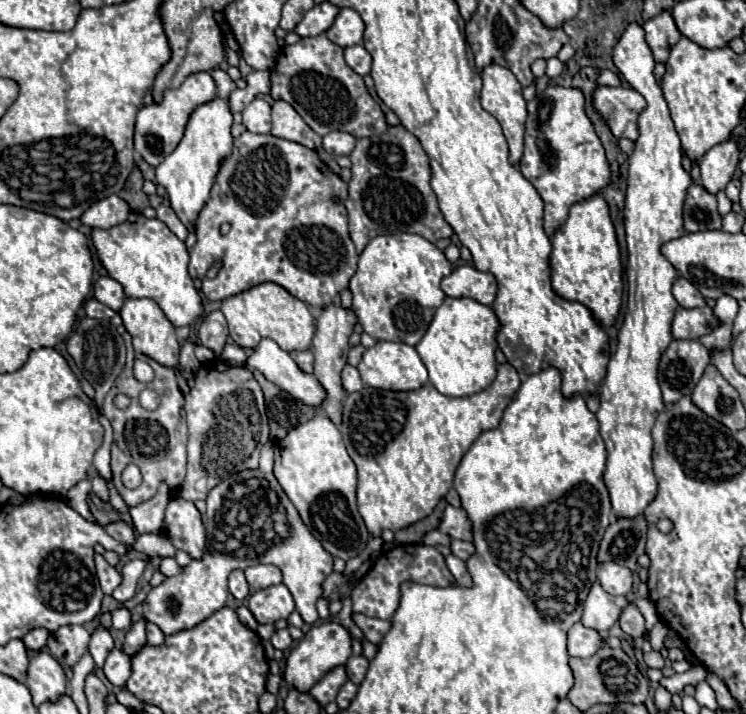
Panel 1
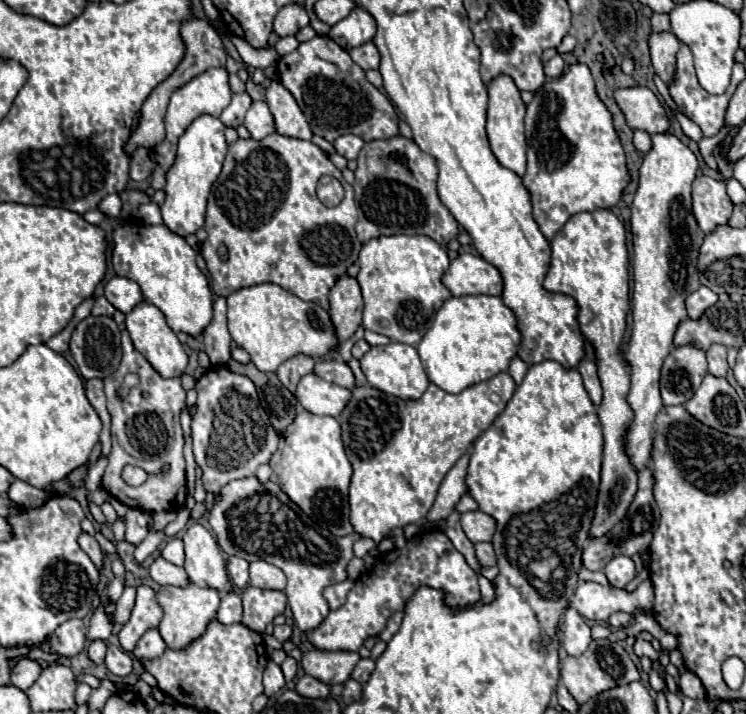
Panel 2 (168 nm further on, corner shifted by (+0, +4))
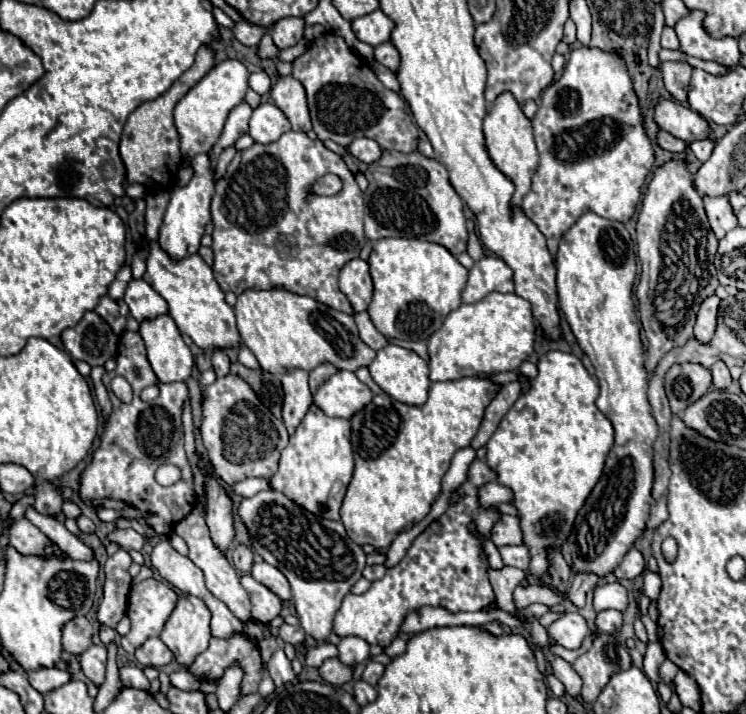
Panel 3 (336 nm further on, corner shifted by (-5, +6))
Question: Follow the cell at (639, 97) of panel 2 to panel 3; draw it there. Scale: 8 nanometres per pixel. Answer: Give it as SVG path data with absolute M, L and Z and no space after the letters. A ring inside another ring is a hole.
M661 98L655 104L655 122L661 130L685 142L709 138L707 122L697 112L693 112L691 108L685 108L675 100Z

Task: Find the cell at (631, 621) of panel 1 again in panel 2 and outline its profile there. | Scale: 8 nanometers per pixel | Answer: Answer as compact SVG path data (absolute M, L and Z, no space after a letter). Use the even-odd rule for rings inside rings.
M616 612L616 614L612 614L610 618L608 618L608 624L612 626L612 628L624 628L624 626L628 626L630 624L630 620L632 620L632 616L630 614L626 614L626 612Z

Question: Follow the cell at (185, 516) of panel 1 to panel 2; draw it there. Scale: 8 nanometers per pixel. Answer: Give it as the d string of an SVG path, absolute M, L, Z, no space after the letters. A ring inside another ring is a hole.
M194 522L182 536L186 562L184 570L192 584L200 588L214 588L220 594L230 592L232 584L226 572L226 562L216 538L198 522Z

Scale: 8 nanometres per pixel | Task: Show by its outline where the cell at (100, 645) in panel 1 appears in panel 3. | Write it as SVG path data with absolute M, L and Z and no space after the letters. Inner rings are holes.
M93 644L81 654L81 668L85 676L91 678L97 686L103 684L105 662L107 662L107 648L103 644Z

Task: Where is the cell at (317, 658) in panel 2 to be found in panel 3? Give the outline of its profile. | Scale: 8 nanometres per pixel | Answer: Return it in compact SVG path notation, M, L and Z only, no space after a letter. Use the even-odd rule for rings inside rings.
M349 636L349 638L341 638L341 642L337 644L337 658L345 664L345 666L355 666L363 660L369 658L369 644L357 636Z

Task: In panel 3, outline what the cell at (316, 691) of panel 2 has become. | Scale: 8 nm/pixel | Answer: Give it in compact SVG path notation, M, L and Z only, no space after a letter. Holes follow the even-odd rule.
M329 658L321 664L319 668L319 676L323 678L323 682L331 684L331 686L343 686L345 682L351 680L351 668L343 666L337 658Z

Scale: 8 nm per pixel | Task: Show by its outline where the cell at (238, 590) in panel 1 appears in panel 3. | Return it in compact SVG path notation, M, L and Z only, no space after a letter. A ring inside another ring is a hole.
M237 546L233 552L233 566L241 574L249 574L251 566L253 566L253 552L247 546Z

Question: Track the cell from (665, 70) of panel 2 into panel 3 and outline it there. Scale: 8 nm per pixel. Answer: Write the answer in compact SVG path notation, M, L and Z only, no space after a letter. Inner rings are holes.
M663 62L661 74L665 88L671 92L671 96L679 102L687 100L687 84L691 78L691 66L687 62Z

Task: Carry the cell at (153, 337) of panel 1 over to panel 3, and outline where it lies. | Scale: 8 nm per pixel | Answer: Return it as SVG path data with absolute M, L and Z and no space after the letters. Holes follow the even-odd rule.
M161 314L139 322L139 334L147 348L147 358L159 382L187 380L193 372L193 354L183 342L173 318Z

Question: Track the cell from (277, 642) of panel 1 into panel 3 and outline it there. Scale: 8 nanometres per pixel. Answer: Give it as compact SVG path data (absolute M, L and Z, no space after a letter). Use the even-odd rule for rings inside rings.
M283 624L279 628L279 636L283 642L289 642L289 644L303 644L305 640L305 630L301 626L289 626L289 624Z

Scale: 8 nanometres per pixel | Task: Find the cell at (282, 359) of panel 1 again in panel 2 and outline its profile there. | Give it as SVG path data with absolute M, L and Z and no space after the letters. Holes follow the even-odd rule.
M308 374L300 380L296 396L302 408L318 416L338 416L350 400L350 390L338 384L330 384L316 374Z

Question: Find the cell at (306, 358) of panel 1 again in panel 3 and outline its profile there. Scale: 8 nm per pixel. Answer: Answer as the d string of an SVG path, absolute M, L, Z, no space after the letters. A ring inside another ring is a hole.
M301 368L285 372L283 390L285 390L283 422L289 430L289 434L293 434L293 430L297 428L297 424L303 420L309 406L313 404L311 390L309 390L309 372L301 370Z

